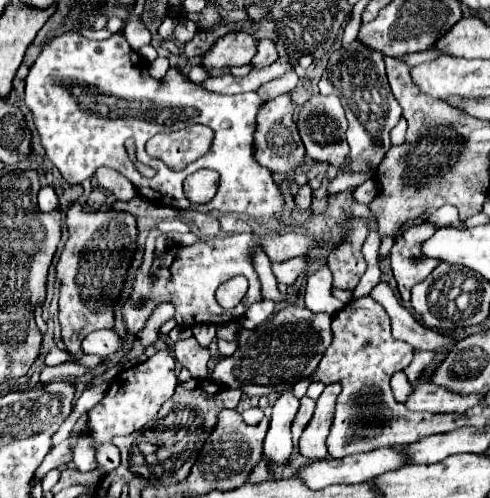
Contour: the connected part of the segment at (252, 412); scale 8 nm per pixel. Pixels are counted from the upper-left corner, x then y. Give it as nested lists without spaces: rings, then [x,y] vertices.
[[[252,407],[241,413],[243,421],[248,425],[258,424],[264,417],[264,413],[259,407]]]

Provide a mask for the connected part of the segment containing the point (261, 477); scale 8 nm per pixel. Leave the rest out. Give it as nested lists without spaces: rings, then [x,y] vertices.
[[[260,458],[254,472],[250,472],[250,478],[246,482],[266,482],[272,480],[272,464],[266,462],[266,458]]]

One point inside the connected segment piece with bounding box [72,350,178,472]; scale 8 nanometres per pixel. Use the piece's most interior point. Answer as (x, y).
(135, 396)

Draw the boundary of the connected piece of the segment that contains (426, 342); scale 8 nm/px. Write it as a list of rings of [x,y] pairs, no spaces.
[[[380,282],[370,296],[384,306],[384,310],[392,318],[392,336],[410,344],[414,350],[434,350],[436,346],[448,346],[452,344],[450,336],[438,334],[434,330],[424,328],[420,322],[414,320],[414,316],[396,300],[390,286],[386,282]]]

